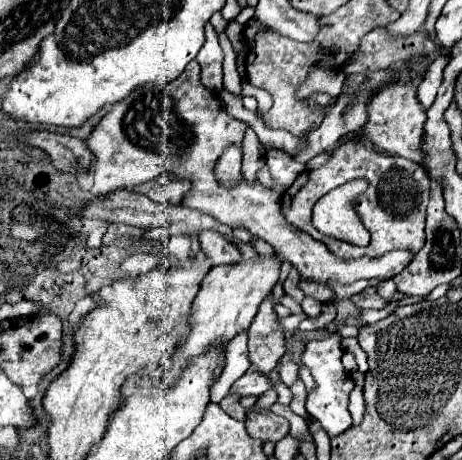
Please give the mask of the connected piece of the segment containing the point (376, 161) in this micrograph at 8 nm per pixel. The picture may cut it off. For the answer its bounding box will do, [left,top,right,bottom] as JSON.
[281,142,429,259]

